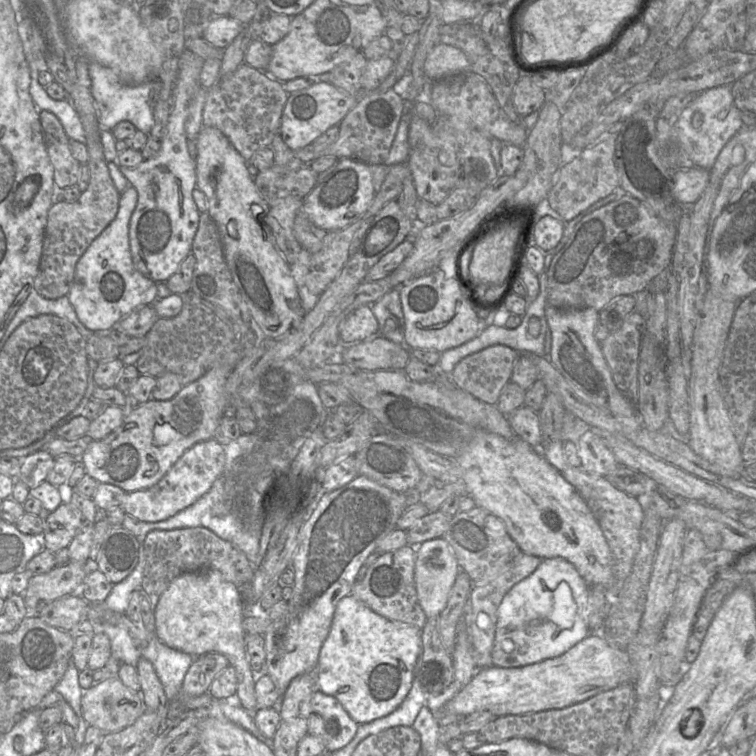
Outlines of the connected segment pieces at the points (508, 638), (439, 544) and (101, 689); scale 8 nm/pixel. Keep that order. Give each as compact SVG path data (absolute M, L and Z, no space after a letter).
M561 557L542 559L528 577L515 584L499 608L492 665L521 667L558 657L590 634L588 597L590 588L577 569Z
M432 538L416 546L414 578L420 605L427 618L439 617L446 607L451 589L460 572L458 559L450 544L443 538Z
M118 677L95 682L81 697L86 722L104 733L120 731L132 725L147 707L136 692L126 687Z

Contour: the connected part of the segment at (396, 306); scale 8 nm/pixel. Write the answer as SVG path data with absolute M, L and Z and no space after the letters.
M393 289L371 305L378 322L378 333L396 344L405 344L405 320L399 289Z

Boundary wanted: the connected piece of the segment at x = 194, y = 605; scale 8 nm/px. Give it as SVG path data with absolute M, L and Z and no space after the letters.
M217 570L185 572L161 594L155 611L155 636L167 646L198 657L208 652L223 654L236 670L236 695L248 712L257 710L256 673L249 663L246 634L242 627L244 602L240 590Z

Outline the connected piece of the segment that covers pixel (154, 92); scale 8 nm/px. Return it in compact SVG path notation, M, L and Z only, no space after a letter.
M89 61L91 93L98 111L98 122L102 129L112 130L119 122L129 121L136 130L149 134L154 126L153 109L160 92L160 80L148 80L138 85L121 81L112 69Z

